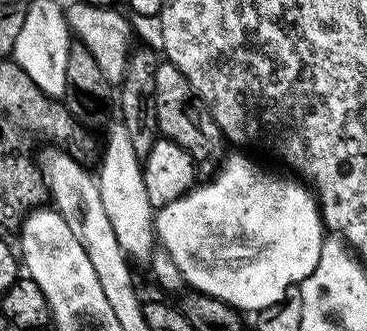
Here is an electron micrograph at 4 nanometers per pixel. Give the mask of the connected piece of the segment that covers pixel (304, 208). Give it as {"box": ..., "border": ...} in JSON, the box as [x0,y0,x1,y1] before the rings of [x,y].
{"box":[154,153,325,311],"border":[[[235,153],[232,157],[224,159],[223,166],[219,169],[219,174],[212,181],[207,181],[204,185],[202,183],[196,184],[194,187],[186,190],[182,195],[177,196],[179,198],[176,201],[169,202],[163,210],[160,208],[154,214],[156,238],[161,242],[162,248],[166,250],[167,255],[171,257],[173,263],[177,265],[178,270],[181,271],[186,284],[194,292],[203,293],[205,296],[216,297],[217,300],[223,301],[238,311],[245,311],[245,309],[258,311],[280,301],[287,294],[288,289],[313,274],[313,269],[317,267],[317,261],[321,256],[321,249],[325,240],[323,214],[319,212],[319,203],[316,194],[302,180],[296,179],[294,176],[291,177],[282,177],[279,173],[270,173],[269,170],[262,169],[257,162],[250,161],[249,158]]]}

